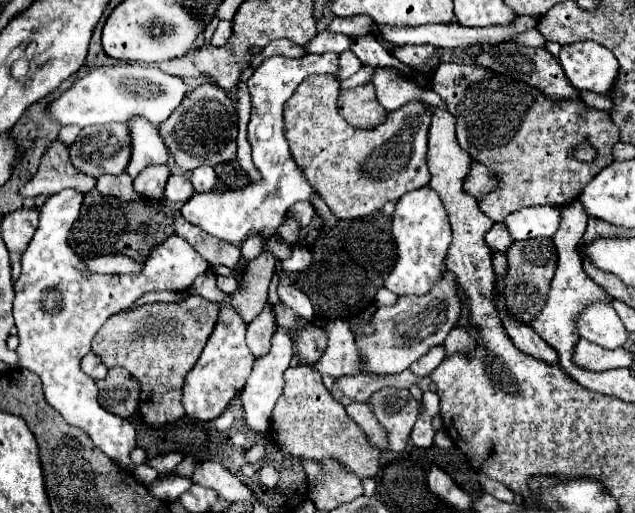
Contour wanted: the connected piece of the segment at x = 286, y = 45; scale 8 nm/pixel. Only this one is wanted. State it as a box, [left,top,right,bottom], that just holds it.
[252,40,306,66]

